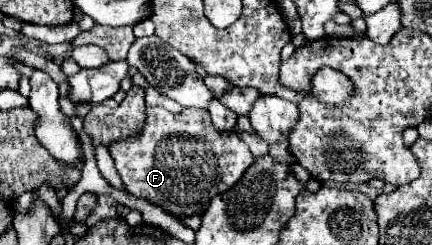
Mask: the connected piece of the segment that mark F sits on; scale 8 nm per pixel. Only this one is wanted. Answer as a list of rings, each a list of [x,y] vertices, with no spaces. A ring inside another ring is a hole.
[[[163,106],[149,108],[147,156],[125,150],[115,158],[123,186],[135,198],[145,198],[173,216],[195,216],[207,210],[211,196],[227,192],[253,164],[253,154],[237,132],[217,132],[205,110],[187,108],[179,114]],[[213,190],[213,194],[211,194]]]

